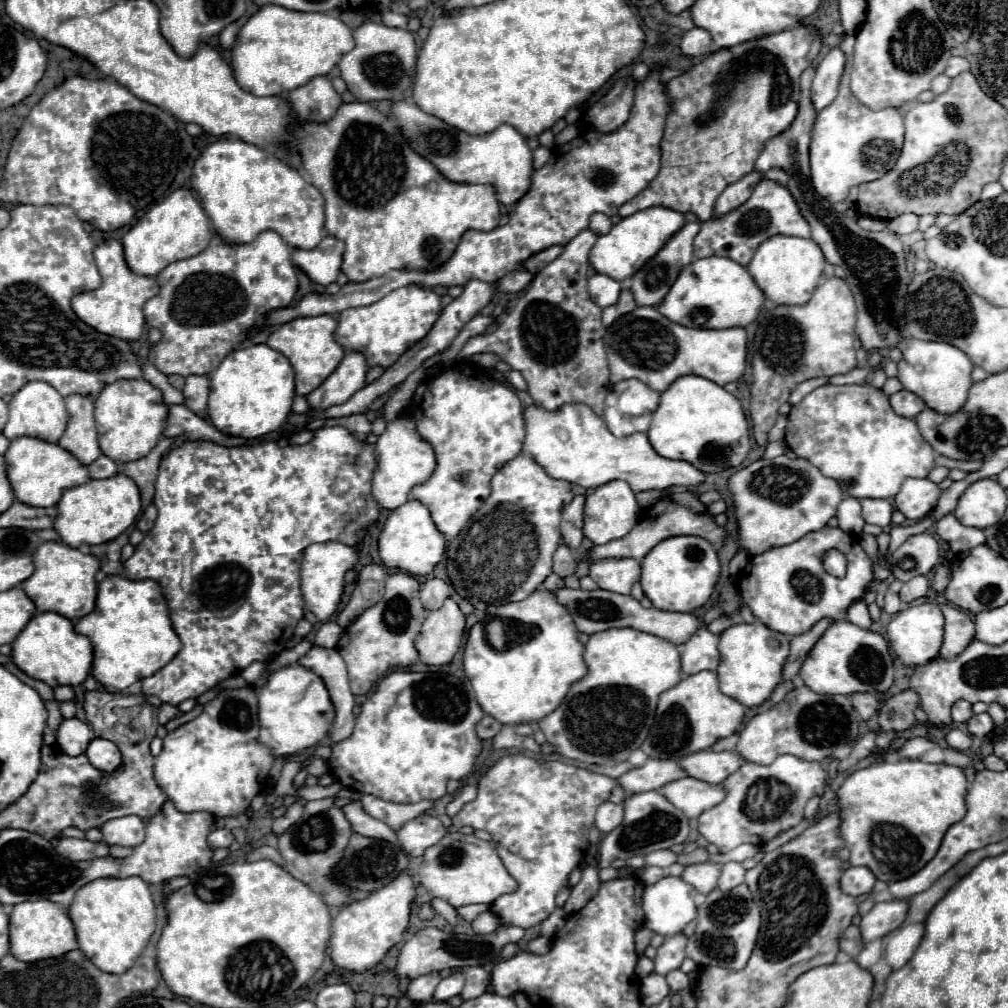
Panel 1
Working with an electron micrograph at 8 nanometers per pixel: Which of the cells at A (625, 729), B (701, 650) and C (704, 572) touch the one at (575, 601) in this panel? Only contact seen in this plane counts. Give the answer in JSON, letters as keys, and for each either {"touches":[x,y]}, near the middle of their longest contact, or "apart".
{"A":{"touches":[640,631]},"B":{"touches":[692,634]},"C":{"touches":[674,611]}}

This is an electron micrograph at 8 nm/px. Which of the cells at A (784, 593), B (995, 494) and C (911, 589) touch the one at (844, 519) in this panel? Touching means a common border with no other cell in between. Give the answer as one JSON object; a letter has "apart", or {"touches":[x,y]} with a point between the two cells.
{"A":{"touches":[846,532]},"B":"apart","C":"apart"}

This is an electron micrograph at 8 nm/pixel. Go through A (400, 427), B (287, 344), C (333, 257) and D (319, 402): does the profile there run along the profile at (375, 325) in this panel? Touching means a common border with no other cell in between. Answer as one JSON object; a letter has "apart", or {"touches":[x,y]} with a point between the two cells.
{"A":"apart","B":{"touches":[334,336]},"C":"apart","D":{"touches":[362,353]}}

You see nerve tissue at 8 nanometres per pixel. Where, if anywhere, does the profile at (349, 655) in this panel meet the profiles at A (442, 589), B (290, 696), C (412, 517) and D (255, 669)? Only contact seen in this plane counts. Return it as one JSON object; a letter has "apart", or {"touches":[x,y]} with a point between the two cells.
{"A":{"touches":[419,597]},"B":"apart","C":{"touches":[407,572]},"D":"apart"}

